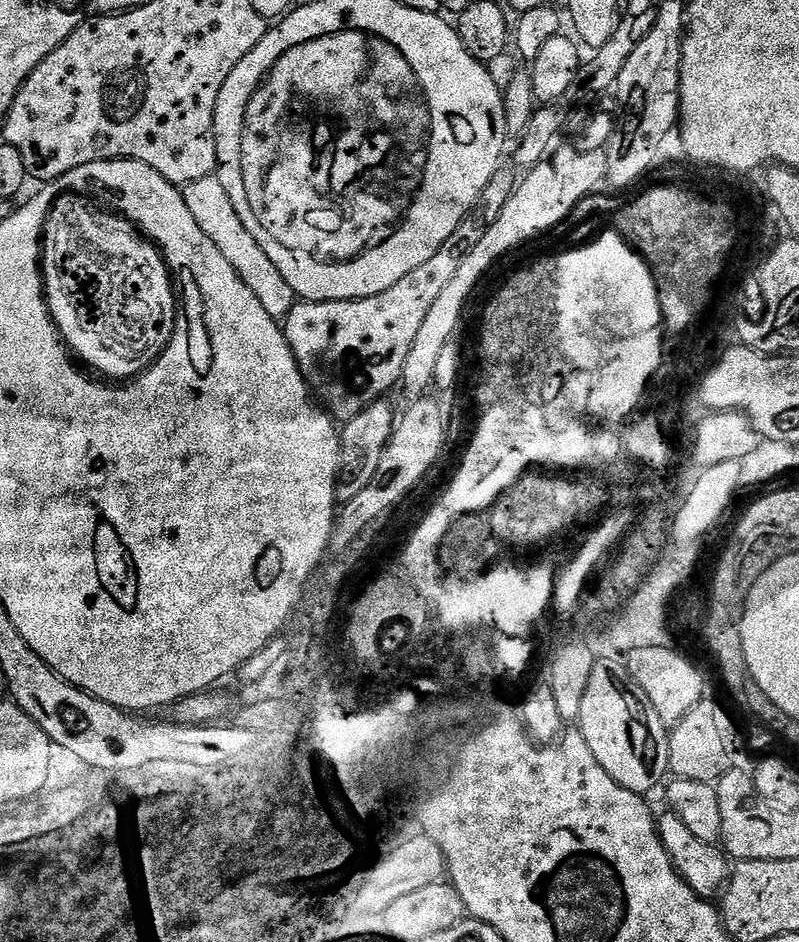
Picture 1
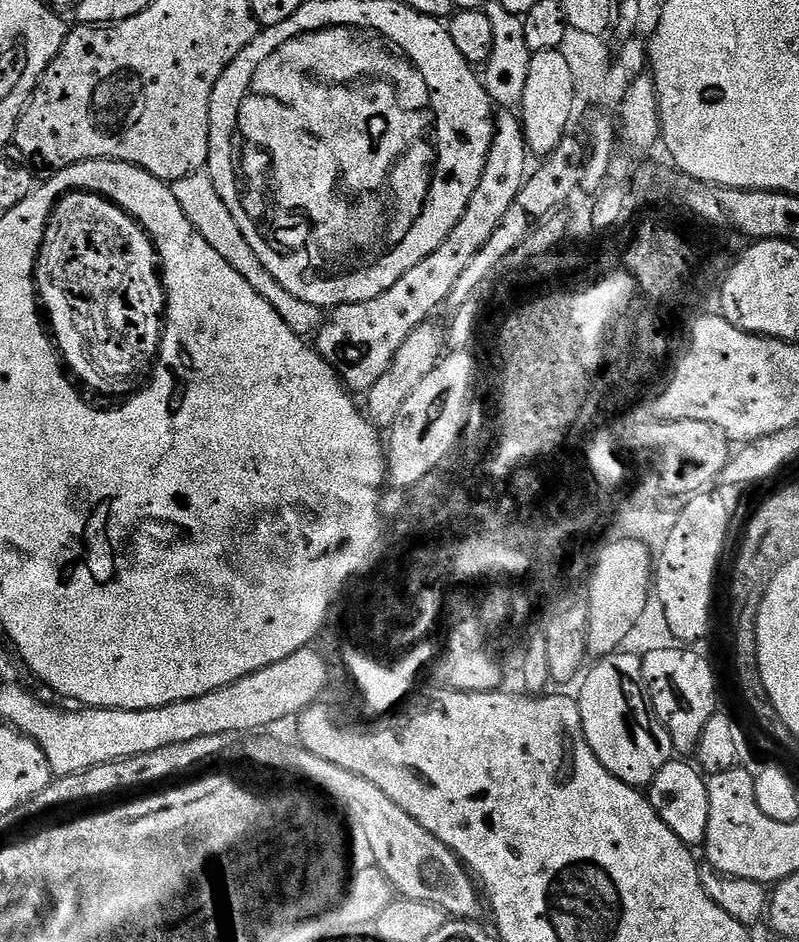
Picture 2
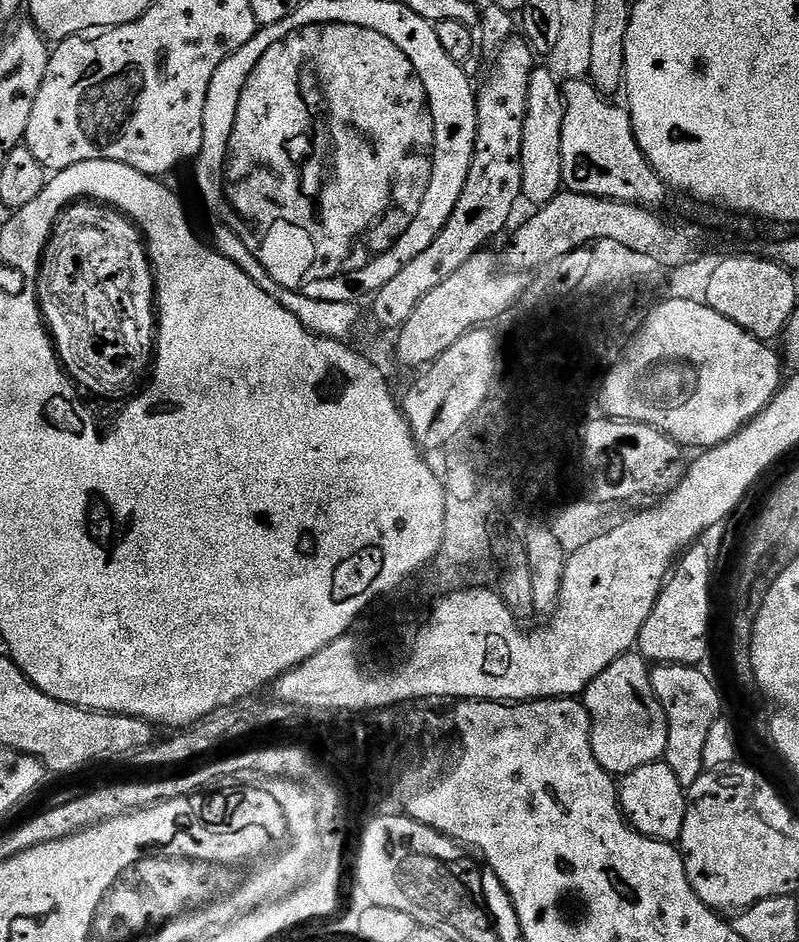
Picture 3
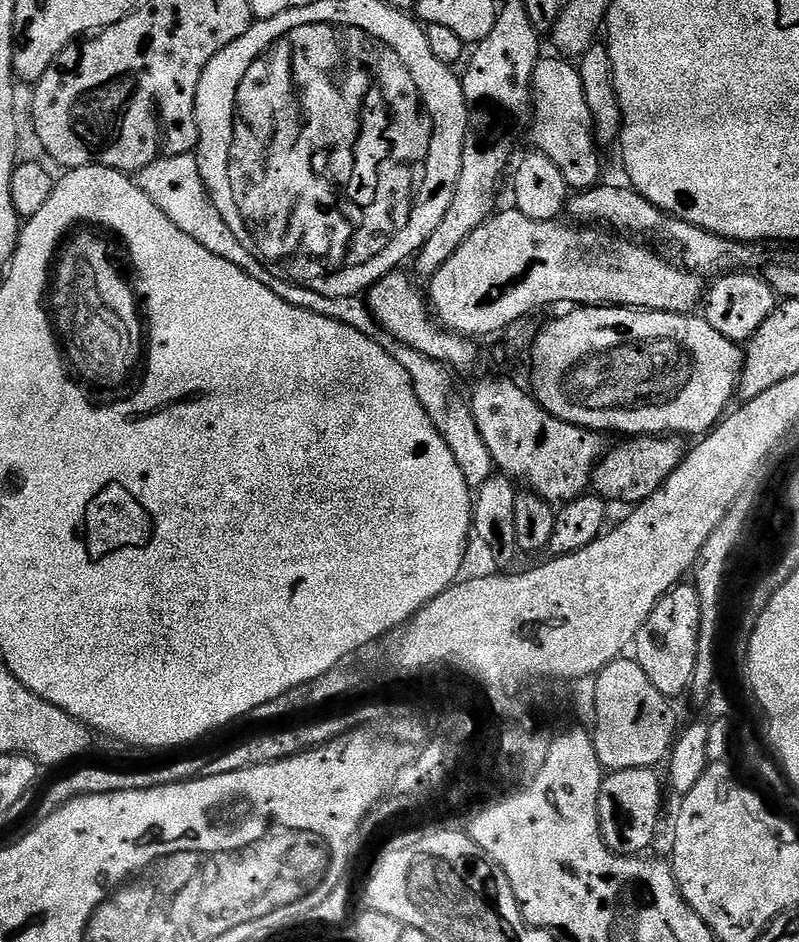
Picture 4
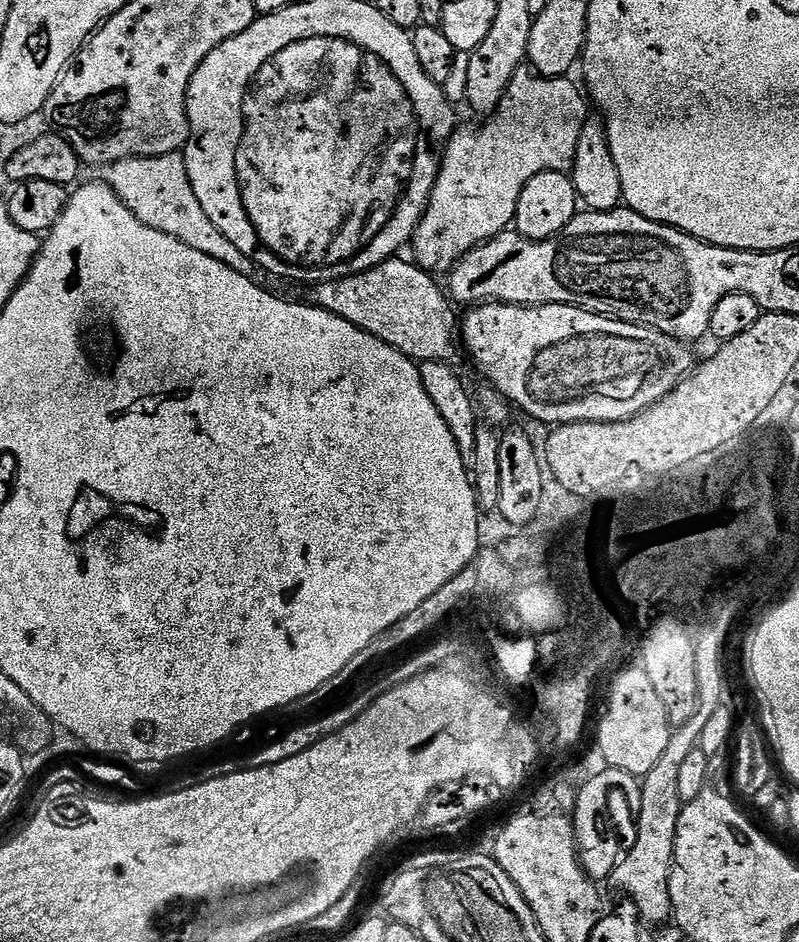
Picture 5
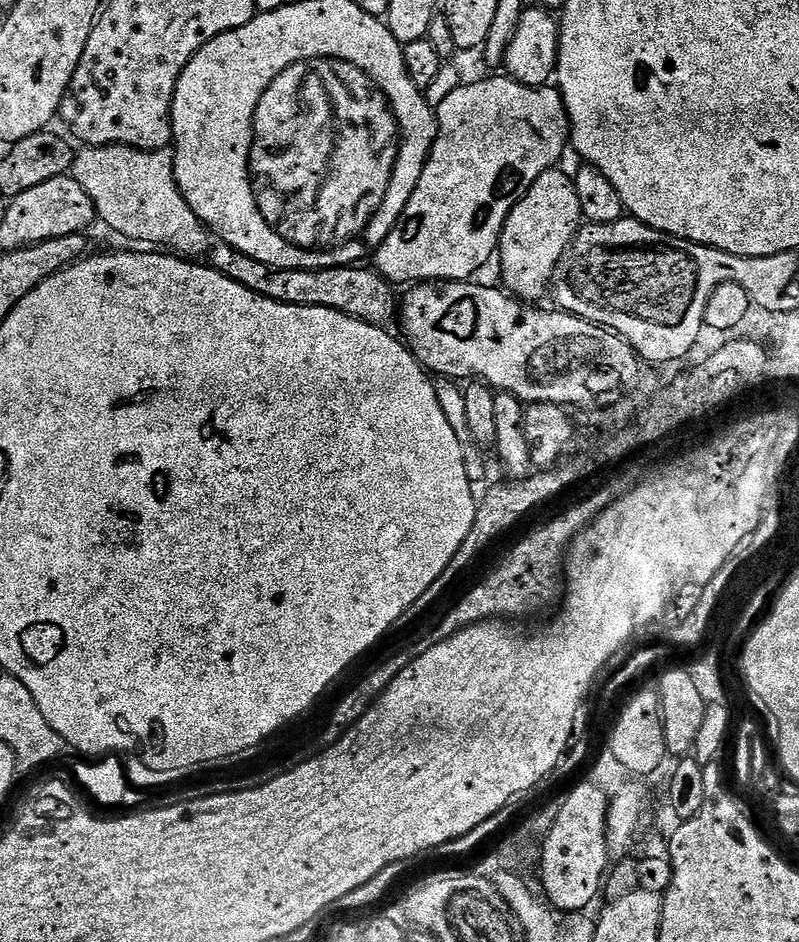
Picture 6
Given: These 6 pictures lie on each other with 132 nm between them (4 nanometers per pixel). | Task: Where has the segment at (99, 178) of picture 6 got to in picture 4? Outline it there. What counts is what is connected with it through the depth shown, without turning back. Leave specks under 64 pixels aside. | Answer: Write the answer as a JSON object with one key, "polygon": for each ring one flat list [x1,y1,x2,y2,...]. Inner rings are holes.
{"polygon":[[195,155,164,156,160,160,150,162,150,166,146,166,141,172,135,173,134,179,142,194,146,194,146,198,150,198,150,202,154,202,154,206,158,206,158,210,162,210,162,214,166,214,166,218,170,218,170,222,174,222,174,226,182,230,182,234,190,234,190,238,194,238,198,246,206,246,210,254,218,254,218,258,226,258,226,262,234,262,238,270,250,274,250,278,255,278,262,286,266,286,266,290,274,290,274,294,278,294,282,302,290,302,290,306,298,306,302,310,310,310,334,322,342,322,367,336,377,335,376,320,367,303,360,296,327,296,318,294,314,290,306,290,302,286,291,284,289,280,278,278,265,261,250,254,250,250,246,250,246,246,242,246,242,242,234,238,234,230,226,226,226,218,218,214,218,206,214,206,206,190]]}

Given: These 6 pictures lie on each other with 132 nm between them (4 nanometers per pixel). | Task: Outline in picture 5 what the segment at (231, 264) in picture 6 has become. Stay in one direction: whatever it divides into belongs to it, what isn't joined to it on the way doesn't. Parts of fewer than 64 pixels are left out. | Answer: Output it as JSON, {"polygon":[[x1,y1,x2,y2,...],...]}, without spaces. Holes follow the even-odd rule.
{"polygon":[[400,259,383,260,370,270,341,280,325,280,311,289,311,303,394,346,409,360,452,362,456,344,458,348,458,320,452,317,453,305,445,289,436,285,433,273,425,272,411,259]]}

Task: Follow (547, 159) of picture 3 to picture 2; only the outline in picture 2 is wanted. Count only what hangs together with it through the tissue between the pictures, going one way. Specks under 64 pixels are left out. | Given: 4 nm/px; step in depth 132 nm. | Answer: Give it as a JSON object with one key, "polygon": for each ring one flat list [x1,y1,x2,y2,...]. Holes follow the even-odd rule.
{"polygon":[[559,50,533,52,530,72,527,75,525,93,518,107,524,126,528,151,533,157,545,158,557,151,568,132,572,120,572,107,577,107,572,71]]}

